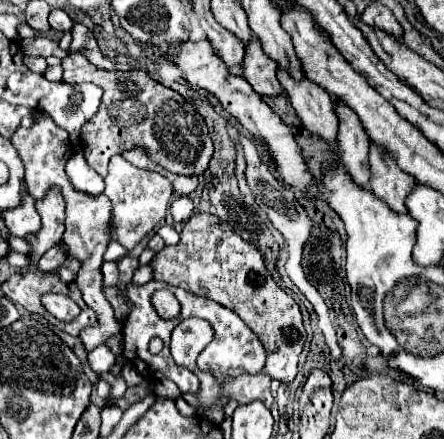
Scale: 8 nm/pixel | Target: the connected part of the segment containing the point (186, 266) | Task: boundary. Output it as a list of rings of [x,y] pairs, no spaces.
[[[195,214],[191,216],[181,230],[181,240],[175,246],[165,246],[161,252],[157,252],[151,260],[151,268],[153,268],[153,280],[161,280],[167,282],[171,286],[189,290],[191,294],[209,298],[213,302],[219,302],[225,308],[231,308],[235,314],[239,314],[239,318],[259,336],[265,352],[267,352],[267,364],[265,364],[265,372],[271,378],[277,378],[281,382],[291,382],[297,374],[297,356],[303,350],[305,344],[305,328],[301,322],[301,312],[297,302],[285,294],[271,278],[269,270],[265,268],[263,256],[261,252],[245,242],[239,234],[235,234],[227,222],[219,220],[213,214]]]

